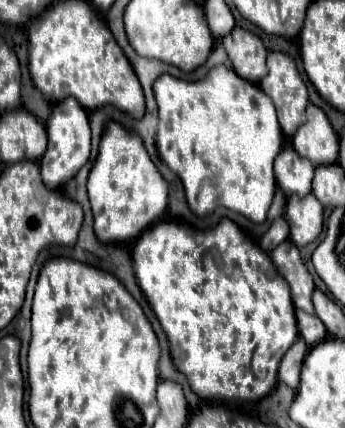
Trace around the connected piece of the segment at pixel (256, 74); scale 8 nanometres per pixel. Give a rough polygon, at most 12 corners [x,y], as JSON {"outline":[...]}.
{"outline":[[235,26],[221,44],[233,70],[257,84],[267,74],[267,48]]}

